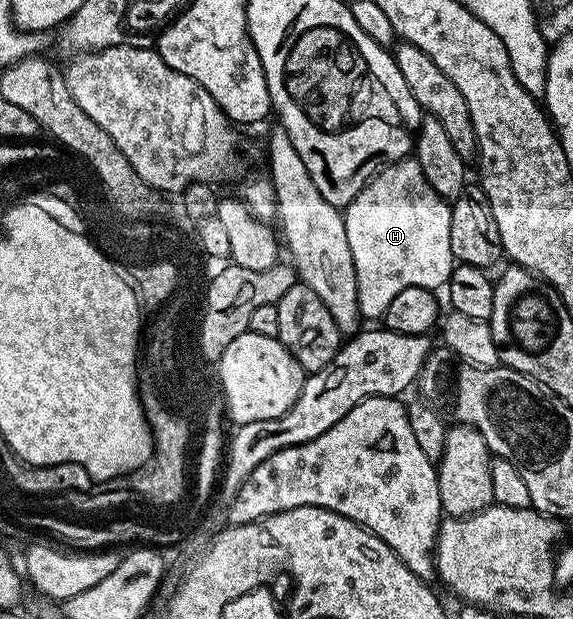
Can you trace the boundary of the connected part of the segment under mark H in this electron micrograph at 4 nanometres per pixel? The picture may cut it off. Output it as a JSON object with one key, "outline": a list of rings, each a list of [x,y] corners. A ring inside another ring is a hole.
{"outline":[[[406,157],[400,159],[398,163],[390,163],[382,167],[370,179],[369,184],[349,202],[348,207],[344,208],[343,214],[345,216],[345,228],[347,229],[347,245],[351,245],[351,261],[355,263],[355,273],[357,274],[357,300],[359,301],[362,320],[380,320],[385,314],[387,305],[391,305],[393,298],[397,294],[403,293],[403,289],[411,289],[412,287],[438,289],[437,287],[444,288],[448,284],[449,274],[453,272],[455,266],[455,260],[451,253],[451,206],[435,193],[435,189],[431,189],[431,185],[427,185],[427,177],[423,177],[423,169],[419,169],[416,158]]]}

